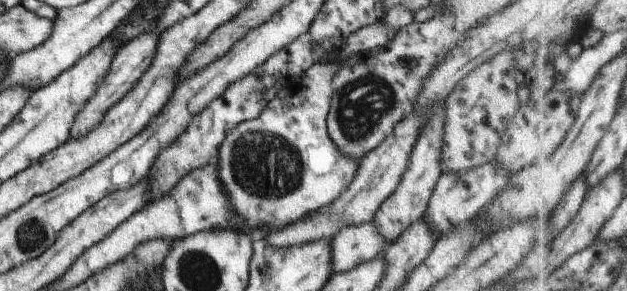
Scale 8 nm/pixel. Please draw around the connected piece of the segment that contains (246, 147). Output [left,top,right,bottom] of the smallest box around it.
[216,60,359,227]

